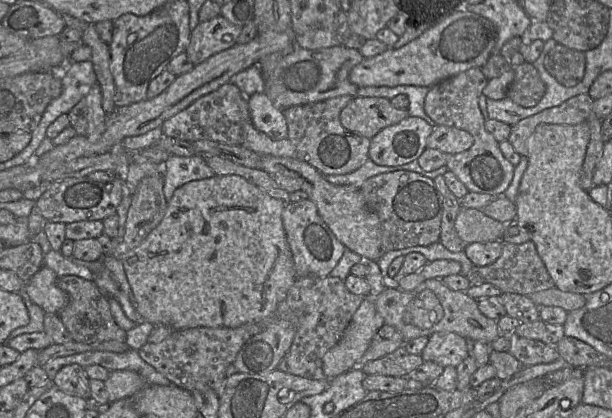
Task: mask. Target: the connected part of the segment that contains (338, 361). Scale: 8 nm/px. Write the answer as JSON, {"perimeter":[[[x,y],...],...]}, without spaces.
{"perimeter":[[[365,297],[340,341],[324,355],[322,366],[324,374],[332,379],[354,369],[384,324],[374,299]]]}

